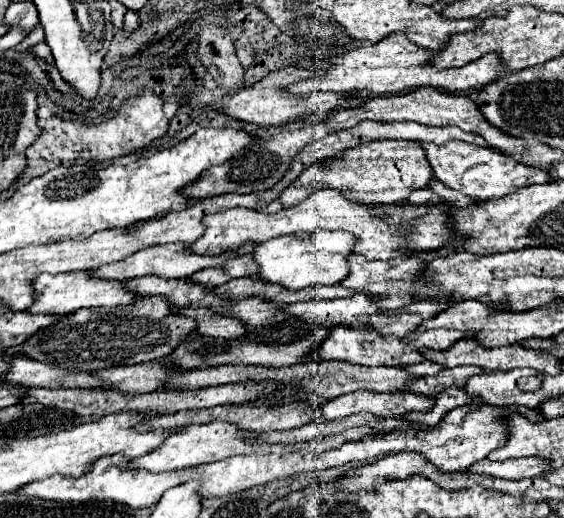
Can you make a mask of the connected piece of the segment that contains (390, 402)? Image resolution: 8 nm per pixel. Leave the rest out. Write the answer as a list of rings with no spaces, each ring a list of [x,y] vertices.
[[[355,391],[331,399],[323,405],[323,421],[335,421],[355,413],[373,413],[375,417],[399,417],[409,411],[427,411],[433,405],[433,399],[425,399],[415,393],[373,393],[373,391]]]

